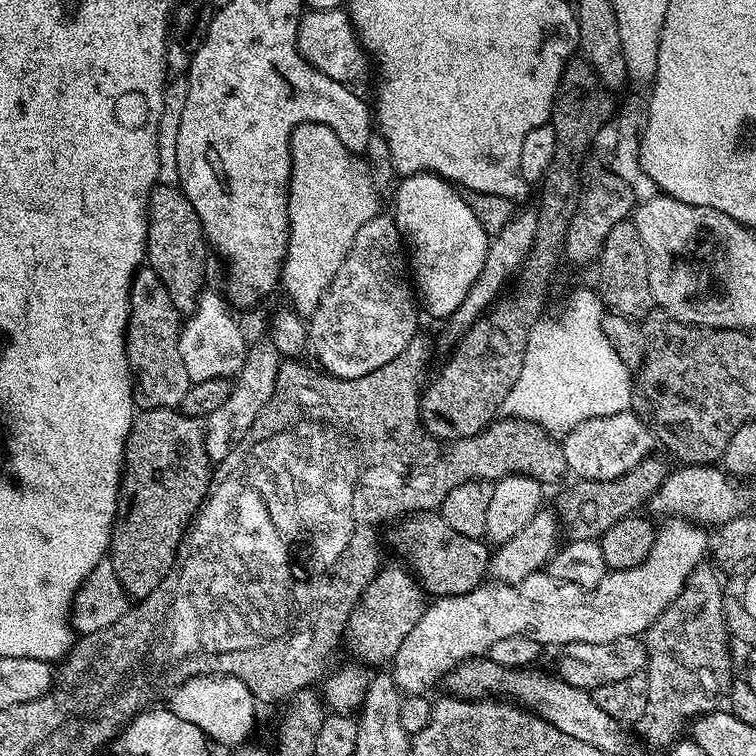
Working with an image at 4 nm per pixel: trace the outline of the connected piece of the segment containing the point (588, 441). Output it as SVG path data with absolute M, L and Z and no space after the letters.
M629 410L590 418L578 427L571 428L563 437L562 447L568 463L568 471L581 480L613 480L625 476L638 462L653 451L654 437L637 413Z

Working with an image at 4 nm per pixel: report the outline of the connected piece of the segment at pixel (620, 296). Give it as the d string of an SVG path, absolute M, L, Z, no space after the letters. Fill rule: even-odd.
M624 219L614 226L605 238L598 257L600 264L600 285L598 291L607 311L617 312L620 316L640 318L644 311L653 307L648 273L648 255L642 246L642 238L636 229L636 221Z

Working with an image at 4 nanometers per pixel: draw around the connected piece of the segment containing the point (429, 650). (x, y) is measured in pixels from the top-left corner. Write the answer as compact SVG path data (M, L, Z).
M668 518L661 528L654 532L652 549L648 557L638 566L609 571L593 588L583 588L577 584L565 584L553 576L551 571L541 570L530 574L517 584L501 584L485 582L479 588L470 590L461 596L442 596L433 599L427 605L414 625L414 630L406 634L406 642L398 646L398 654L391 661L392 681L405 697L423 696L431 693L431 688L441 681L453 668L466 660L483 657L499 642L501 638L511 636L529 636L541 646L557 644L577 644L578 642L614 642L627 636L639 637L648 631L648 627L656 621L658 614L678 598L678 594L686 586L690 574L699 568L710 548L710 536L701 525L685 518Z

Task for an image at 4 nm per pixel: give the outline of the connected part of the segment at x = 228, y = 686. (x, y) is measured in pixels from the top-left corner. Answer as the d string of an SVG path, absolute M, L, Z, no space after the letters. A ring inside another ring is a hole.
M204 675L189 678L171 691L168 707L178 716L198 726L211 741L236 747L245 743L256 722L258 702L249 688L236 676Z

